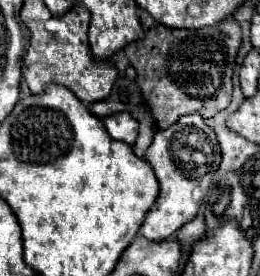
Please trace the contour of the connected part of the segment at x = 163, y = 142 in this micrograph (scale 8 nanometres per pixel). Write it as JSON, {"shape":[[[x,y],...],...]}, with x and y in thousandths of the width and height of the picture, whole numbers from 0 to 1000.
{"shape":[[[723,409],[646,467],[623,467],[592,489],[554,576],[569,576],[615,656],[615,707],[569,764],[562,801],[538,822],[538,851],[569,859],[577,873],[623,873],[662,859],[708,808],[754,786],[815,670],[815,641],[846,598],[854,547],[800,438],[769,409]]]}

